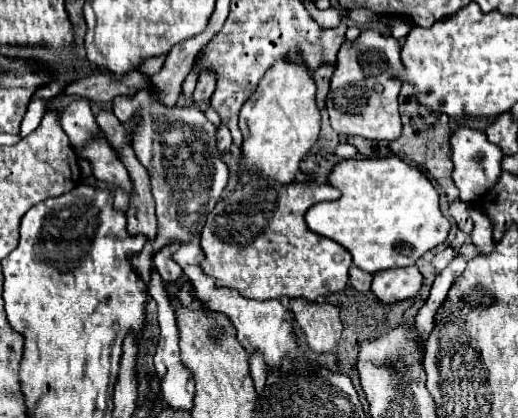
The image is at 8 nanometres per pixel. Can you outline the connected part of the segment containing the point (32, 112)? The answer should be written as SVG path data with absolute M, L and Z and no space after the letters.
M45 98L31 100L27 106L27 112L23 116L23 122L21 122L21 136L31 134L39 126L39 122L41 122L43 114L47 114L47 110L49 110L49 104Z

